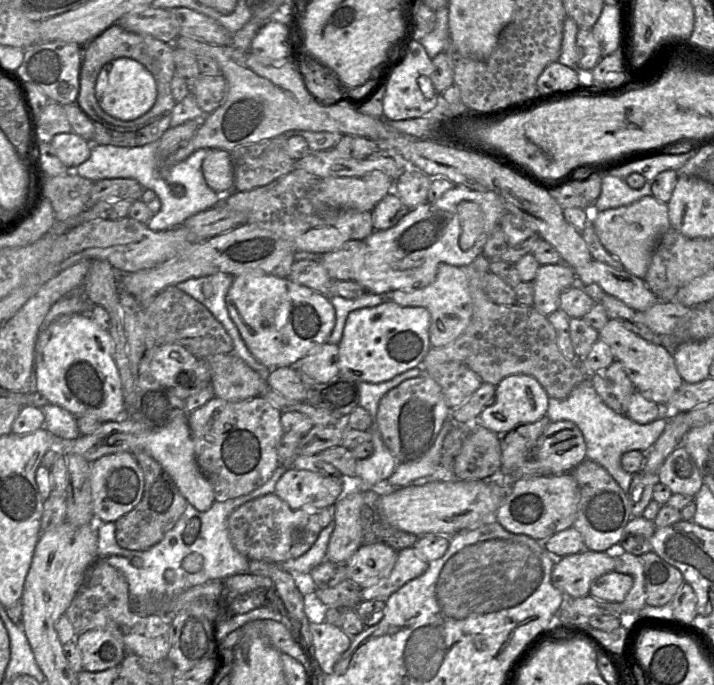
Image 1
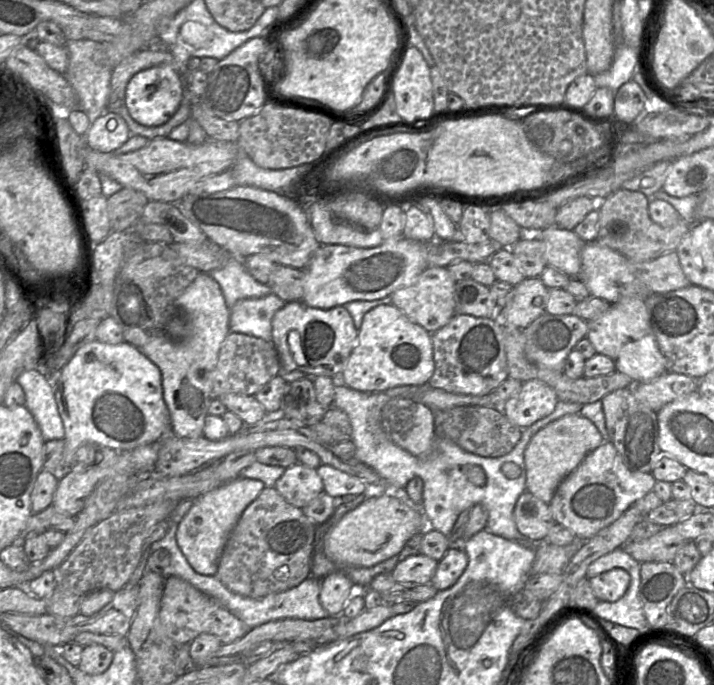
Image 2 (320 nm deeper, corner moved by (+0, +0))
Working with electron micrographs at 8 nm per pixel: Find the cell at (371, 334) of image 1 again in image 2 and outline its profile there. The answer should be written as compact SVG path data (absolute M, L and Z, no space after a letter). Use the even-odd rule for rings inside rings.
M387 304L374 307L363 316L356 345L339 380L360 392L385 392L402 385L425 385L434 369L432 334Z

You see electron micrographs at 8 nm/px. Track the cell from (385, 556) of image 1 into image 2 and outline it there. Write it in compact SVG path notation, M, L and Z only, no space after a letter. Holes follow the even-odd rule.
M413 555L400 561L391 576L398 584L430 584L439 561L424 555Z

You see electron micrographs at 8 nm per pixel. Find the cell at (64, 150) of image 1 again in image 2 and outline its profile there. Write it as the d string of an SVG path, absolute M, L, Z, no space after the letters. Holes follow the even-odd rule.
M104 112L94 119L83 138L87 147L108 153L120 148L130 136L130 130L122 116Z

